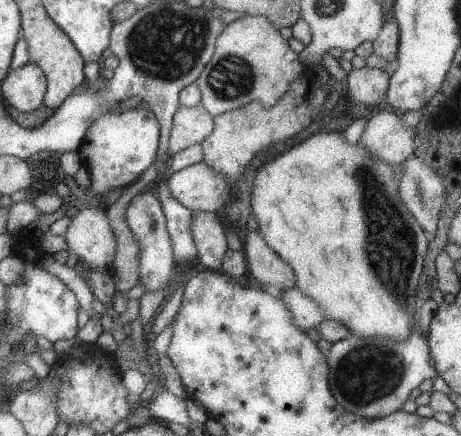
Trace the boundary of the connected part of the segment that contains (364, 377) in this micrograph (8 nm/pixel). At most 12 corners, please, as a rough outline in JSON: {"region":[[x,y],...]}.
{"region":[[427,332],[351,334],[329,349],[330,387],[363,419],[401,410],[435,379]]}

